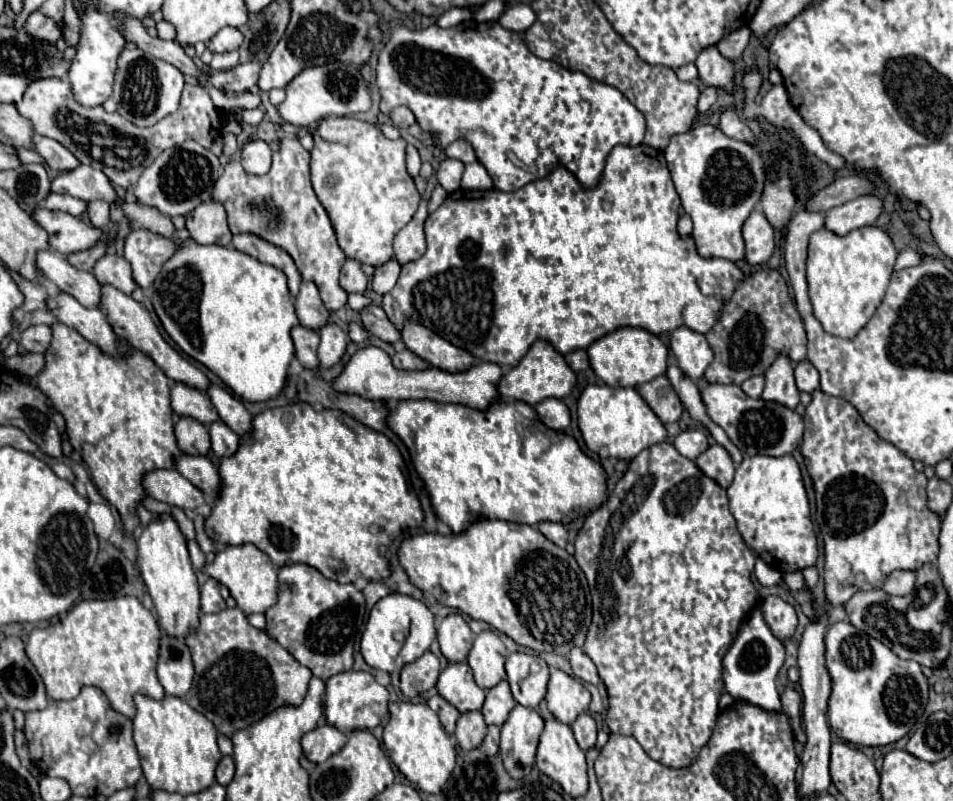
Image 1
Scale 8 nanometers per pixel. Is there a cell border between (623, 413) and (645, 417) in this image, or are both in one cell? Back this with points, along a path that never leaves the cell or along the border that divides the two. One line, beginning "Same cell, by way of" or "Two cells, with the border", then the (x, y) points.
Same cell, by way of (624, 430)

